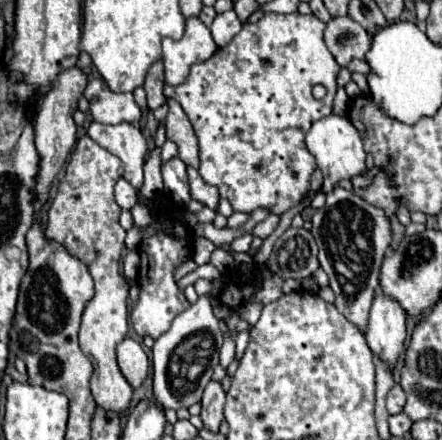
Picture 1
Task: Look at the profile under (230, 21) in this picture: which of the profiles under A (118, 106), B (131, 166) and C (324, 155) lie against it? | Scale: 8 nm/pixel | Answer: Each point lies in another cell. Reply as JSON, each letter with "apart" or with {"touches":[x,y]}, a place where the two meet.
{"A":"apart","B":"apart","C":"apart"}

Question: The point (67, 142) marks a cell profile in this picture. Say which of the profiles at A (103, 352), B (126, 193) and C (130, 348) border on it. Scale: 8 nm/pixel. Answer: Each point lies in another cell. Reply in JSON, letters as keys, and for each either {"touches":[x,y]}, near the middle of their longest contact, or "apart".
{"A":{"touches":[69,154]},"B":"apart","C":"apart"}

